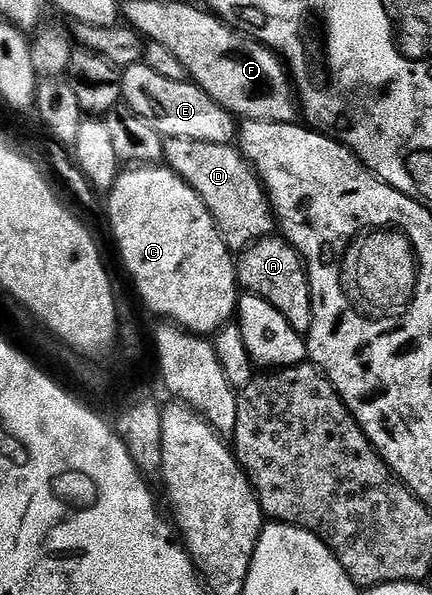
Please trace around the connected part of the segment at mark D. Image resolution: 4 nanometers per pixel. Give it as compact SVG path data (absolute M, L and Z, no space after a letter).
M168 137L164 141L165 164L196 191L208 207L224 243L231 251L249 249L256 241L271 236L276 229L274 208L258 172L234 145L221 145L200 139Z

